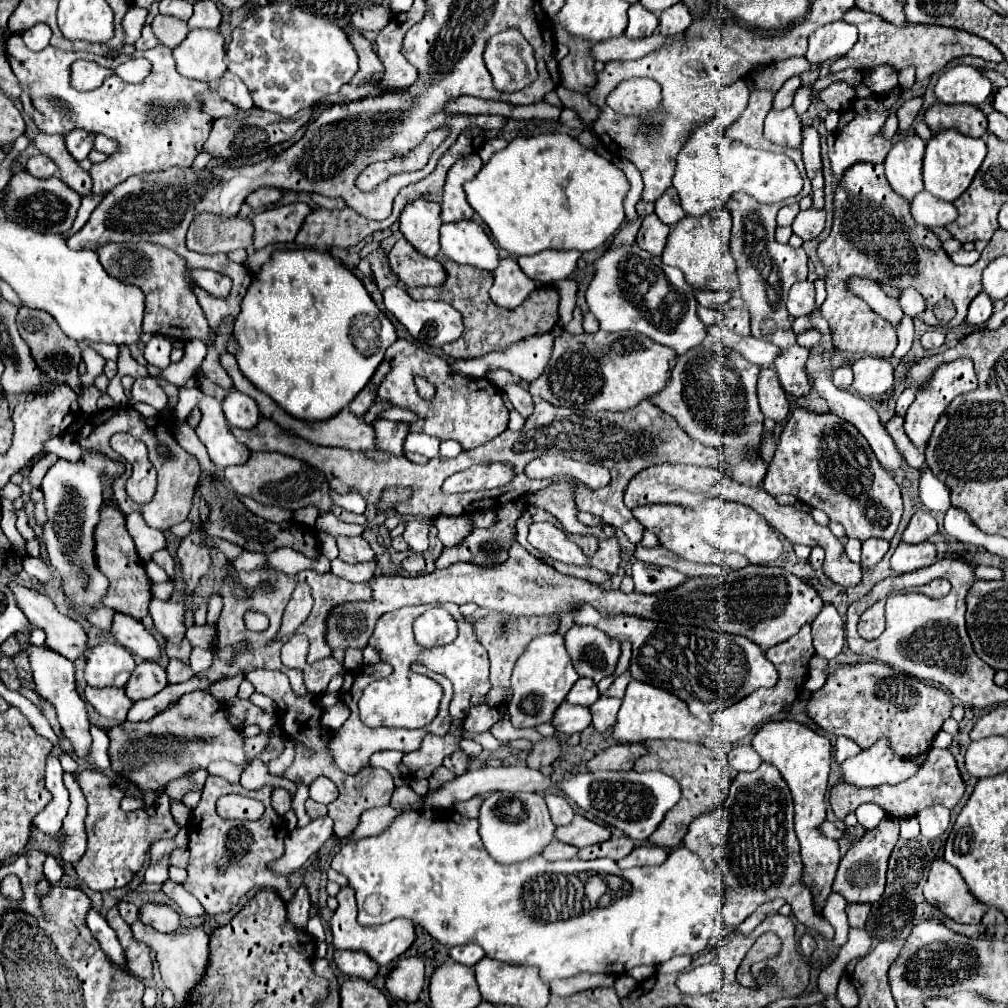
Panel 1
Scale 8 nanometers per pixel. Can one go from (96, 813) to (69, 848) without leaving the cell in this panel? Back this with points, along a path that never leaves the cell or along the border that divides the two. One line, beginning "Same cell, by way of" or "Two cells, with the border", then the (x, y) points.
Two cells, with the border (73, 865), (84, 856), (87, 848), (85, 819), (87, 817), (88, 804), (77, 782), (77, 773)

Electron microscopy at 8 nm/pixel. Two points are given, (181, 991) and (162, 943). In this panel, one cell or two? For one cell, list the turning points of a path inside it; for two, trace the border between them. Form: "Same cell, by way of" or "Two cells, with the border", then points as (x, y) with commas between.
Same cell, by way of (179, 965)

